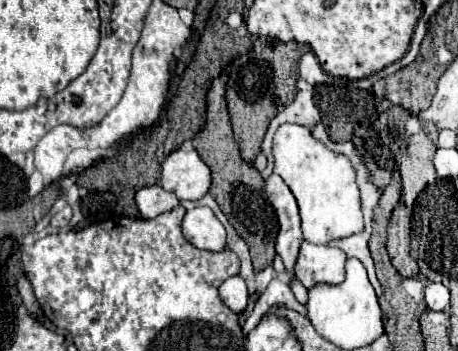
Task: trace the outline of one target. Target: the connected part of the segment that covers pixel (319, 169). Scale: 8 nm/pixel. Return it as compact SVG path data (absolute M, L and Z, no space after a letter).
M283 124L273 138L275 172L291 188L301 214L303 238L313 244L329 244L363 230L359 190L349 158L329 152L311 132L299 124Z

